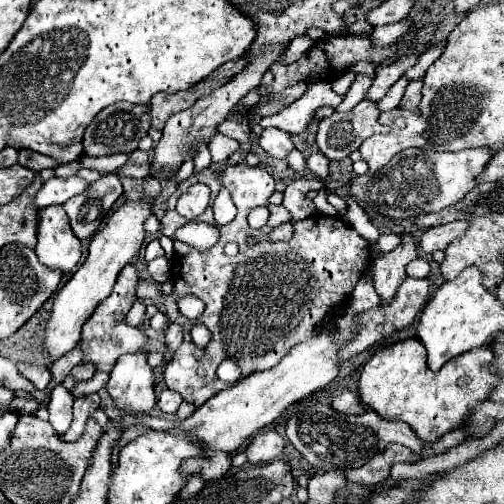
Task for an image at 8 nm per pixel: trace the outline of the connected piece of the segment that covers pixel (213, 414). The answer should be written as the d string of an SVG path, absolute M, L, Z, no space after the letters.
M348 307L336 319L336 329L338 329L336 339L330 339L326 329L316 331L314 337L310 337L306 343L296 345L276 367L272 367L268 371L254 373L254 375L238 381L230 389L220 391L218 395L208 399L200 409L196 409L194 415L190 415L183 421L168 421L148 414L137 416L122 414L114 406L104 407L102 404L99 409L105 411L109 419L120 420L125 428L131 425L147 424L155 430L180 429L182 433L190 435L194 441L202 443L202 449L206 451L206 455L200 459L186 459L186 463L182 463L182 475L198 477L206 483L216 481L228 473L228 469L232 467L232 455L242 447L242 443L248 437L256 435L260 429L274 423L292 403L314 393L316 389L322 389L338 375L338 351L354 335L354 331L356 331L354 319L356 319L356 311Z

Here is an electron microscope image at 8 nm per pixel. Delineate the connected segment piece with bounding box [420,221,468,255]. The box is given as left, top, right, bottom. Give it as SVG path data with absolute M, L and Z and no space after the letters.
M452 221L452 223L446 223L446 225L438 225L438 227L432 227L428 229L424 235L422 235L422 241L420 241L420 249L424 255L432 255L434 251L438 249L446 249L454 239L462 237L468 229L468 221Z

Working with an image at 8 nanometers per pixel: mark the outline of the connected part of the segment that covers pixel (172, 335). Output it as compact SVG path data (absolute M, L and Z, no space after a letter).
M170 323L170 325L166 327L164 339L166 339L168 349L174 353L174 351L180 347L180 343L182 343L182 327L176 325L176 323Z

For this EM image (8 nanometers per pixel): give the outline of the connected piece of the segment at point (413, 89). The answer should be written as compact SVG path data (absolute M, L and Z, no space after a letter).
M410 81L408 87L406 87L406 93L404 93L404 97L402 97L400 107L418 113L418 103L420 103L420 99L422 99L422 81Z

